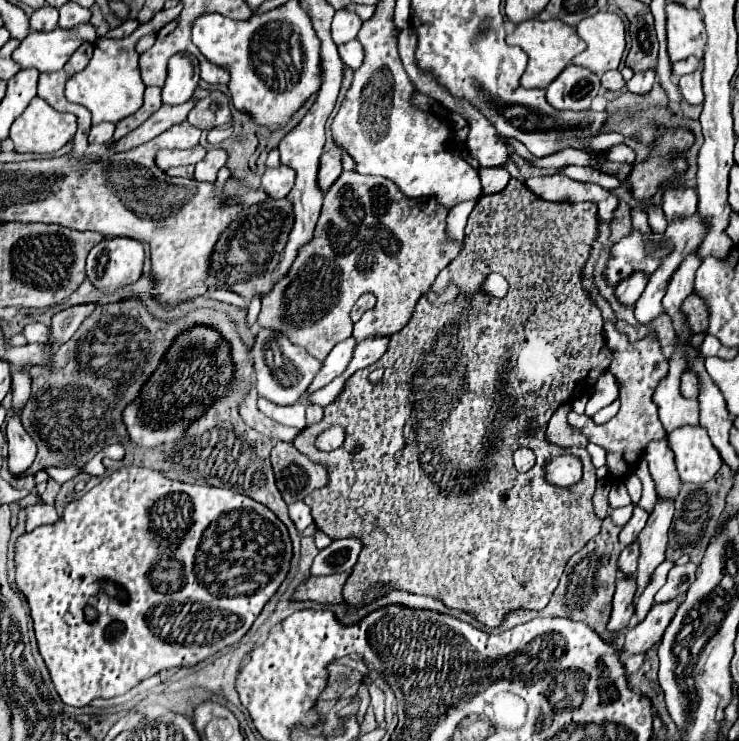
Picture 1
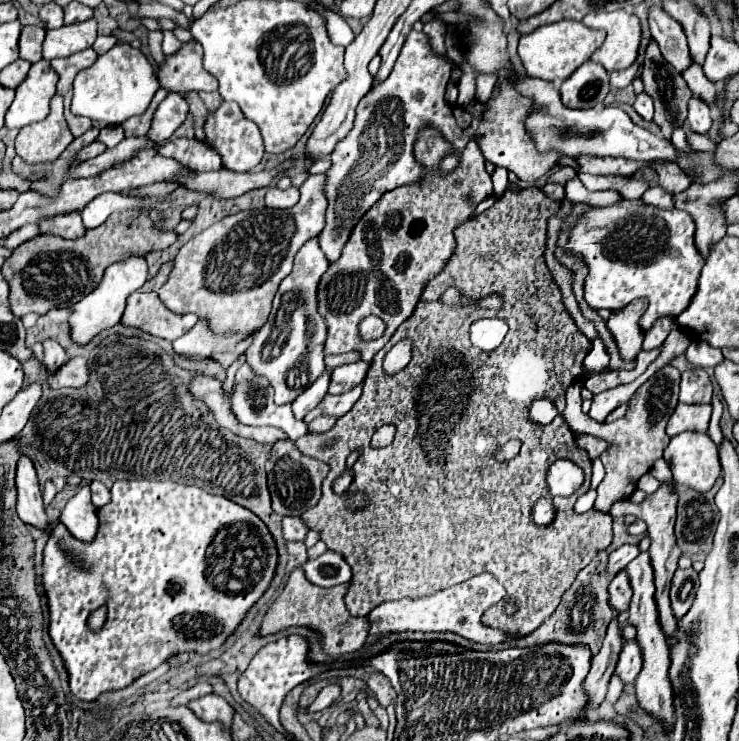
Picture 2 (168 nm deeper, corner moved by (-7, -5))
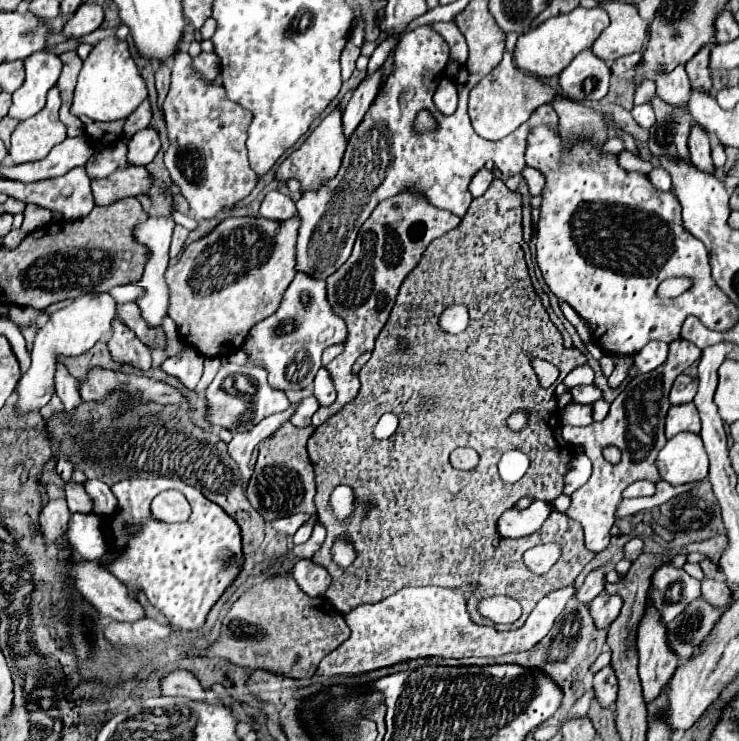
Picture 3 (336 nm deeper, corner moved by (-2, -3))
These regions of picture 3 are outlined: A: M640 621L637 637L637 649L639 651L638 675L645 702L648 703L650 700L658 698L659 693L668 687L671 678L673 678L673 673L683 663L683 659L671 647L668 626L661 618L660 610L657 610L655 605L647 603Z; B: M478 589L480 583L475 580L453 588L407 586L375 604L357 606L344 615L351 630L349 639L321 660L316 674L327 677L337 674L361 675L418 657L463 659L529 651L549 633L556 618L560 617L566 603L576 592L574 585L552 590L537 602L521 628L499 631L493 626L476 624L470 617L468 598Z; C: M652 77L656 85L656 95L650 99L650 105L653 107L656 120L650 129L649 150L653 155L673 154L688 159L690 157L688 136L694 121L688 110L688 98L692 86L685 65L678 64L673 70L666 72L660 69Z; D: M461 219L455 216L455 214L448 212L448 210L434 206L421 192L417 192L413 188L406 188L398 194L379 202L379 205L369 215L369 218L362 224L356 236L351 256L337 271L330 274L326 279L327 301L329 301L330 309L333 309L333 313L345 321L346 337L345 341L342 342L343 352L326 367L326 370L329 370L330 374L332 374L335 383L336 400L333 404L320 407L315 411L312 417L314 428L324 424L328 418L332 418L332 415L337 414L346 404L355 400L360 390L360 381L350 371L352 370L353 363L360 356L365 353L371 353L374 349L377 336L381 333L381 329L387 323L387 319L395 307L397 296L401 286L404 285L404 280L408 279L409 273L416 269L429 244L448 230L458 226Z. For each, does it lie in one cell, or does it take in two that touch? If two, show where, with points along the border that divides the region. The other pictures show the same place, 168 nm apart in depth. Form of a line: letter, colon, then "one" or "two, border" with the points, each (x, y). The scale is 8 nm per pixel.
A: one
B: one
C: two, border (656, 95), (669, 103), (681, 105), (687, 109)
D: one

